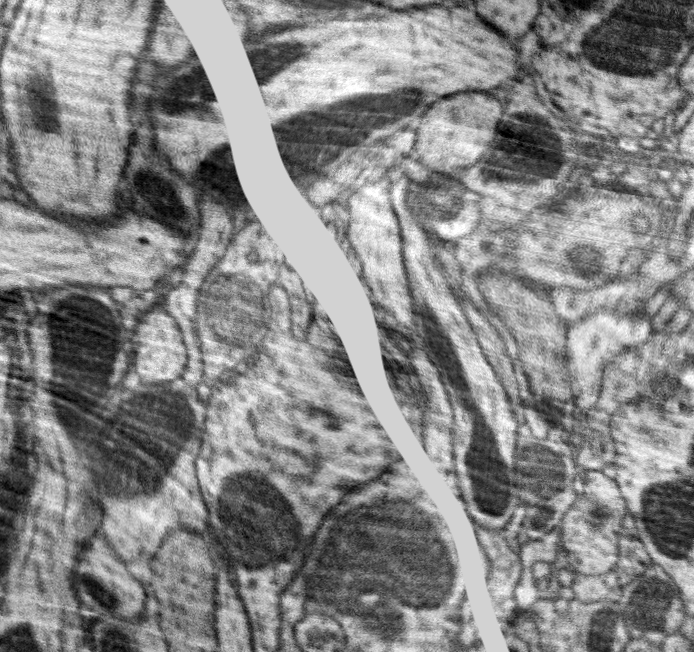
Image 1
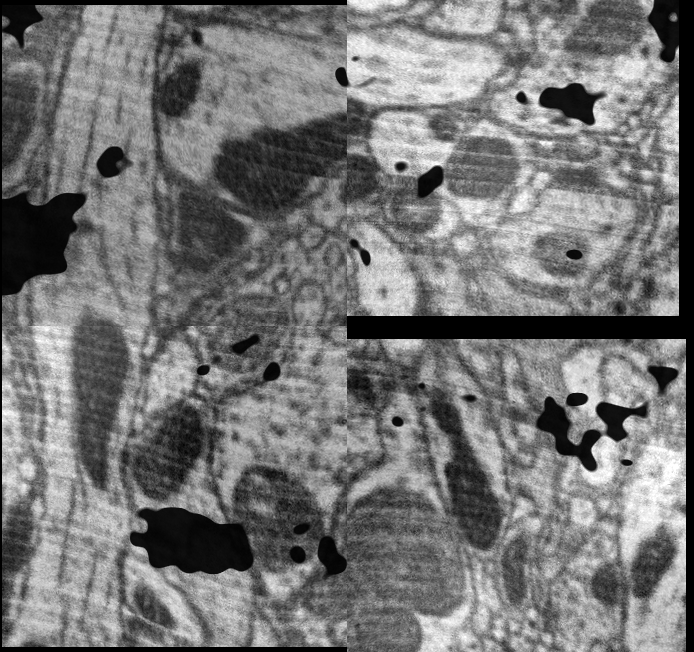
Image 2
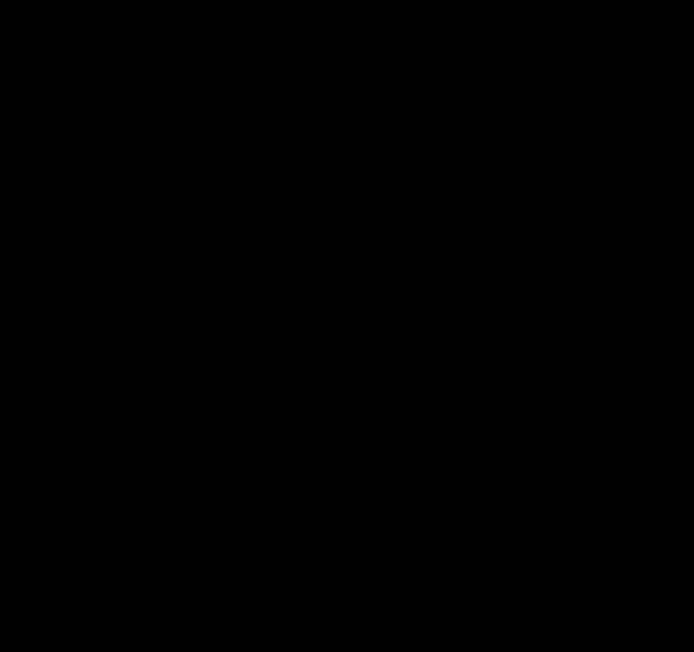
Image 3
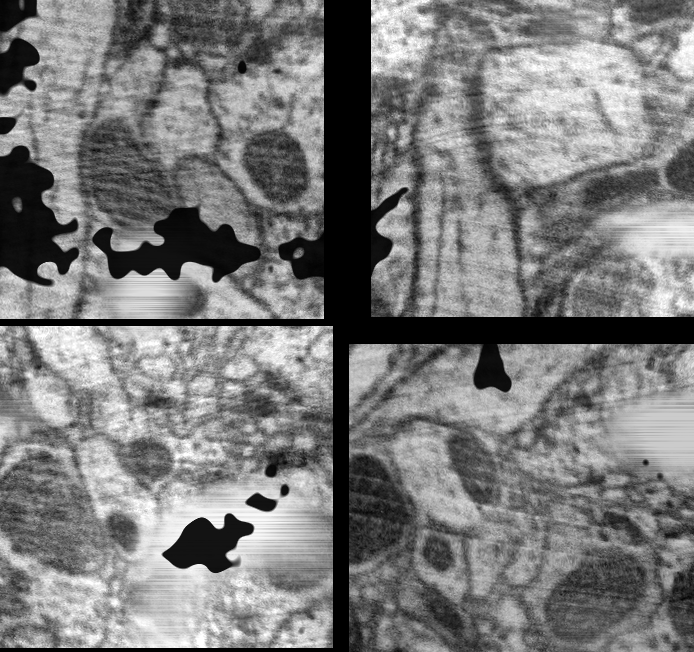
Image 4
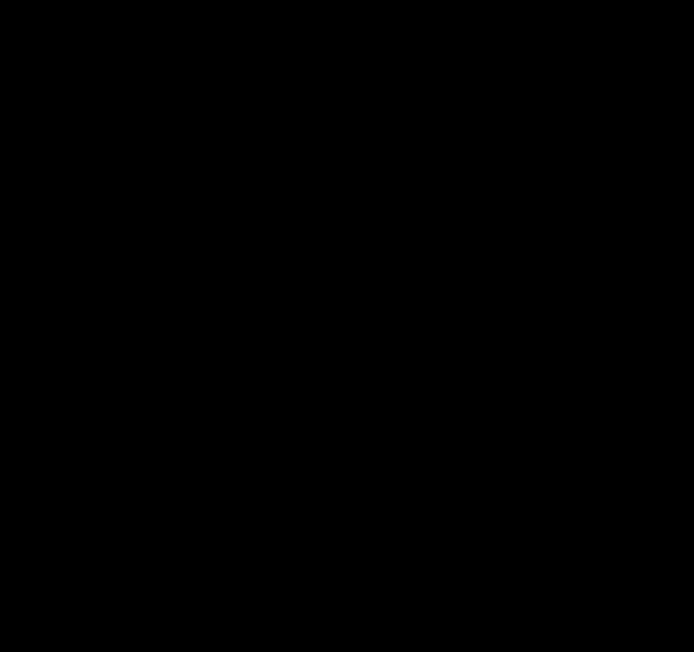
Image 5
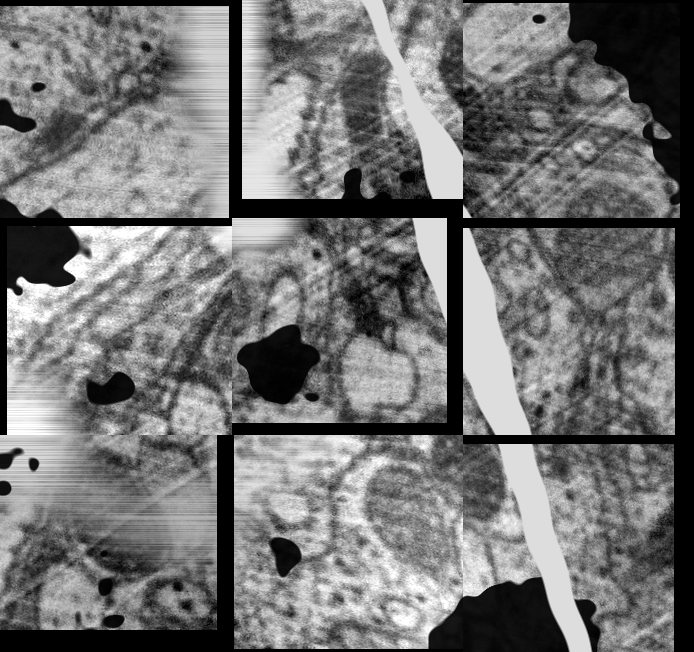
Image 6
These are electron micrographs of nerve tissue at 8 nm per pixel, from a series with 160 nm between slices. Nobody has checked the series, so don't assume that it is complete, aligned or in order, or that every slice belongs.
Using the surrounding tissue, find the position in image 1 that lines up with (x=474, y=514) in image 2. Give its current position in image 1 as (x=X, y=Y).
(x=492, y=499)

